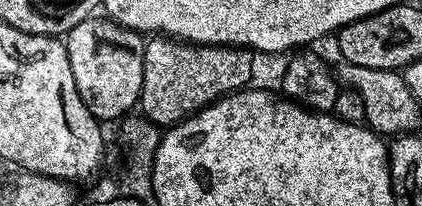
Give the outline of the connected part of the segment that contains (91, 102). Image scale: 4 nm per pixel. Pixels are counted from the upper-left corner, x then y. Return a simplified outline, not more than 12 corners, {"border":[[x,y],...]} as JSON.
{"border":[[111,19],[67,33],[86,110],[116,122],[140,103],[146,40]]}

